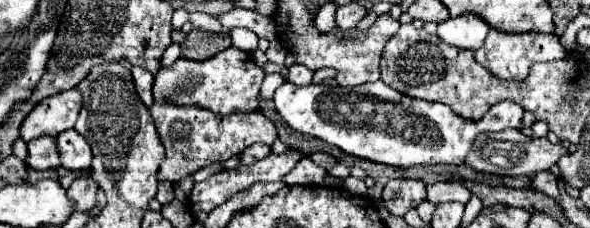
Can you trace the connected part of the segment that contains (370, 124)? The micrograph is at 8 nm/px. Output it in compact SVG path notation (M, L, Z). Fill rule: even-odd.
M382 80L356 88L330 88L324 84L292 86L284 82L274 92L278 114L300 134L316 136L346 154L362 160L398 168L420 164L462 164L478 134L492 134L506 128L520 130L524 110L510 100L498 102L482 120L464 120L444 104L416 100L386 86Z

